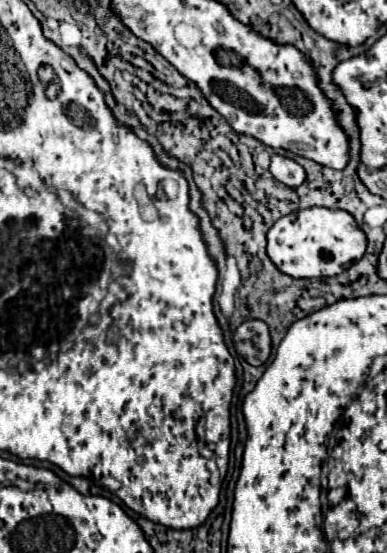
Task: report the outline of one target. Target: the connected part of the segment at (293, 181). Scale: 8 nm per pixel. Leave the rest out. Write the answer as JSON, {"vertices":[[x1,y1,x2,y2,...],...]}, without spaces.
{"vertices":[[273,155,269,171,277,181,281,181,283,185,287,185,291,189,297,189,305,183,305,169,299,163,287,159,287,157]]}

